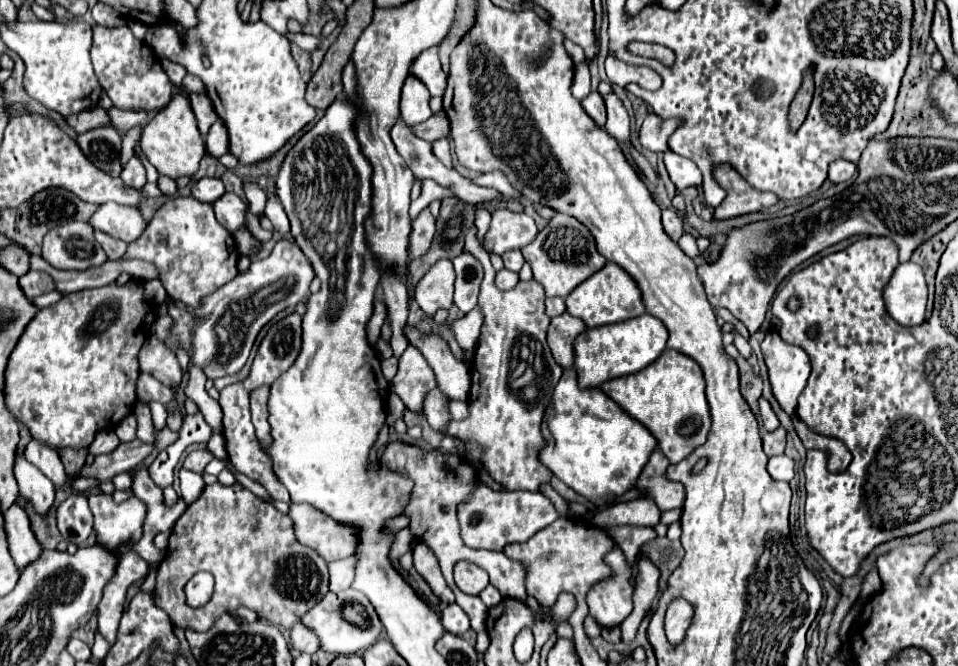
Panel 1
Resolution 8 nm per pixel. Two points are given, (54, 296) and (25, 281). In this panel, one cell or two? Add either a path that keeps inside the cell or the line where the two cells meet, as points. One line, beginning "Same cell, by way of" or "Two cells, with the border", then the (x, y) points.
Two cells, with the border (32, 300), (35, 297), (41, 296), (42, 294), (45, 294), (46, 292), (51, 292), (55, 289)

